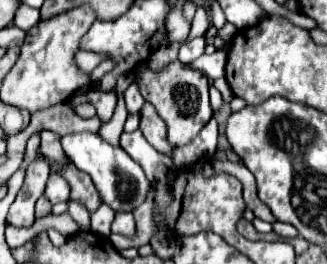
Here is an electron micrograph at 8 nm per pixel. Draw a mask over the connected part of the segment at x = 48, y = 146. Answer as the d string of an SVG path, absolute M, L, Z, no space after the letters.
M42 131L42 133L40 133L40 139L42 139L42 143L40 143L40 153L42 153L44 157L50 157L50 159L54 159L54 161L64 159L64 151L62 151L62 147L60 147L60 137L58 137L56 133L52 133L52 131Z

